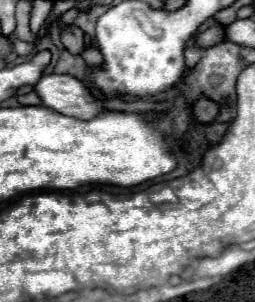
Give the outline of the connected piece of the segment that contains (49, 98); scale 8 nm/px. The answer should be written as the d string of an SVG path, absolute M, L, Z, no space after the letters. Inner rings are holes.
M42 75L34 85L34 91L42 99L44 107L62 115L92 119L102 111L88 87L70 75Z

